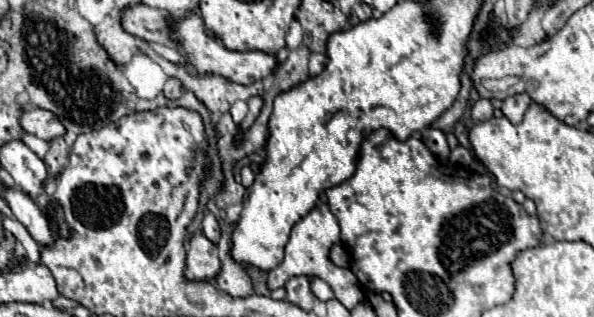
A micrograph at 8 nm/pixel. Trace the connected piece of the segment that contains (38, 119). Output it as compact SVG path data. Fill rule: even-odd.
M42 108L26 110L20 118L20 124L28 134L34 134L34 136L48 140L48 142L66 132L66 128L58 120L58 116L52 114L50 110L42 110Z

